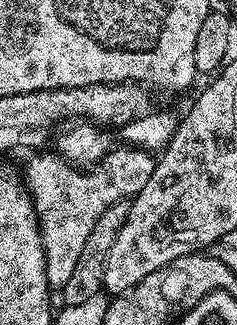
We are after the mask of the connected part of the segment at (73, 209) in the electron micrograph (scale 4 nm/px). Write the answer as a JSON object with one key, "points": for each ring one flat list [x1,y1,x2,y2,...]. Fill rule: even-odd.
{"points":[[119,146,85,169,66,162,50,149,35,150,26,163,26,171,24,167,24,182,36,209,46,258,46,276,51,288,61,289,68,285,68,277,76,270,76,261,96,221,100,221,100,213,104,213,108,205,116,205,116,201,133,199,140,189,144,189,148,177,152,177,156,159,151,152,140,147]]}

